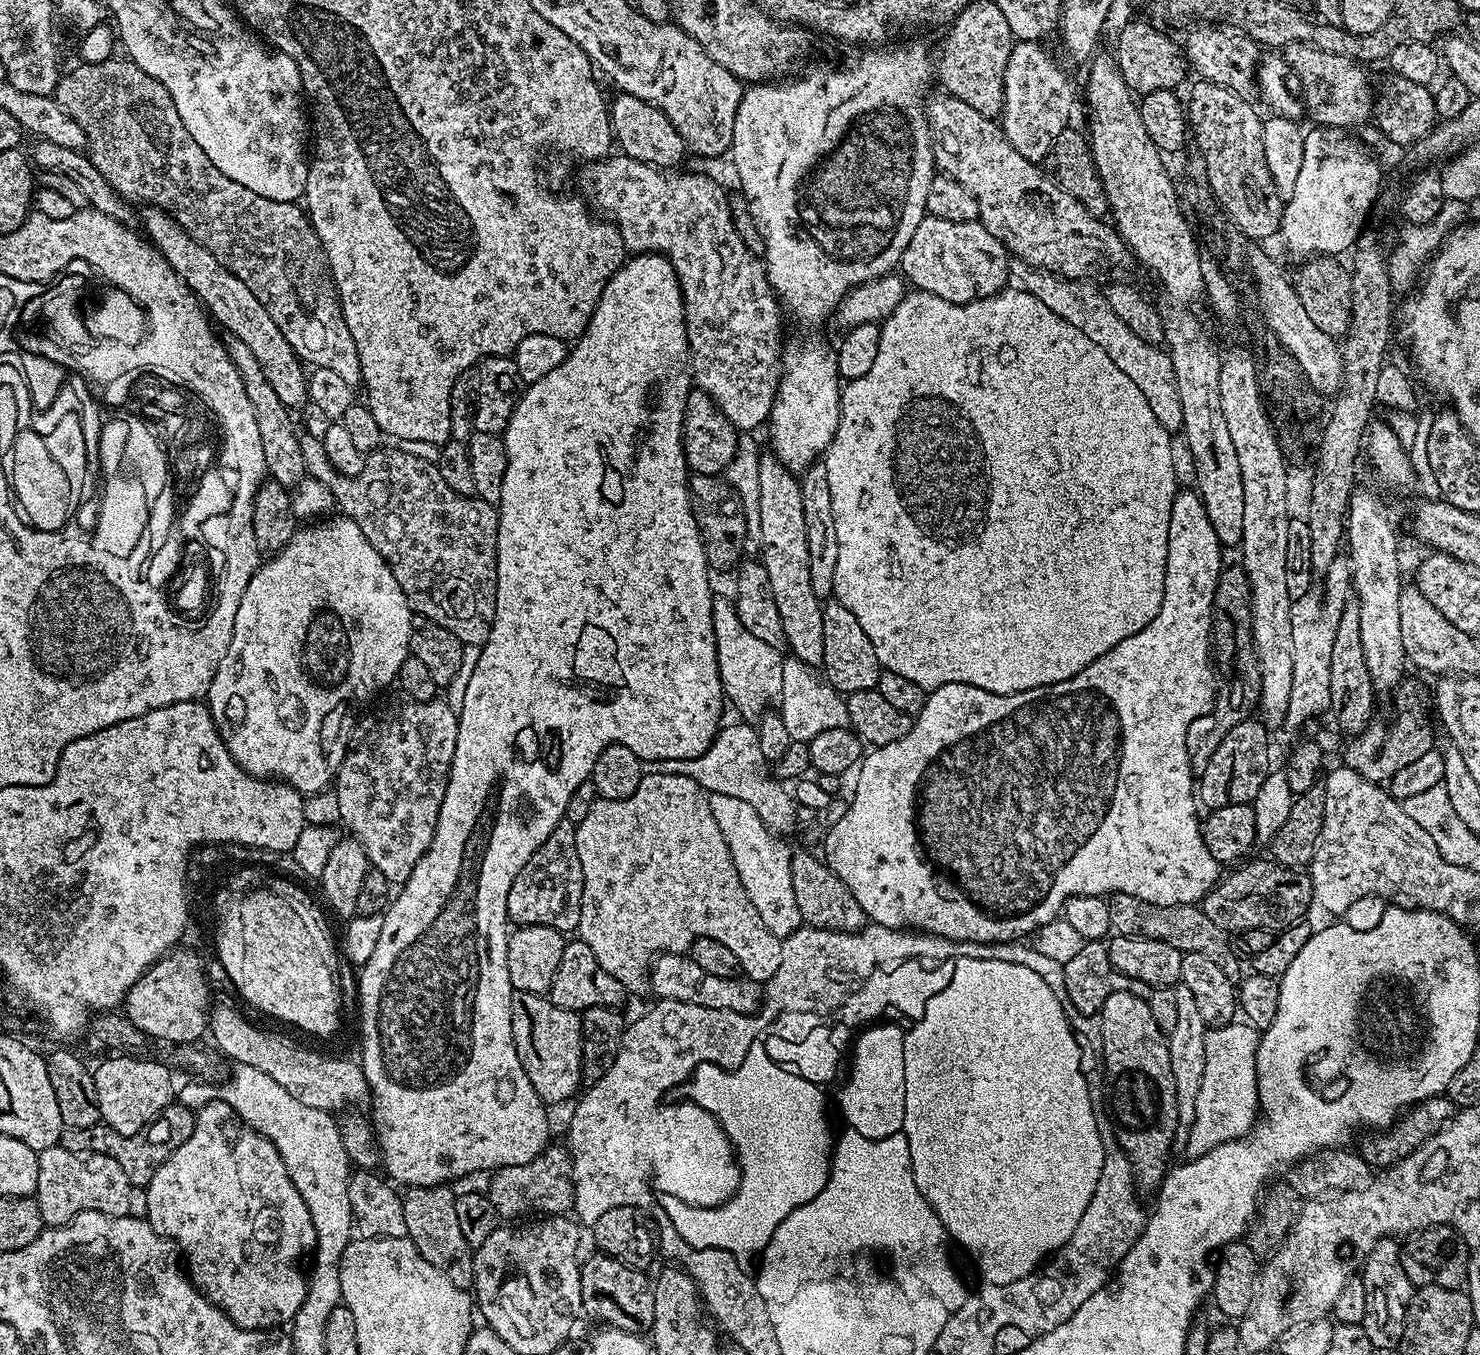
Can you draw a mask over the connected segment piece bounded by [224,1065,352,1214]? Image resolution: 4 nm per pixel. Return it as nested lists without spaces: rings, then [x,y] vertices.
[[[235,1065],[232,1073],[232,1082],[227,1085],[224,1093],[228,1105],[247,1127],[253,1128],[259,1135],[266,1137],[278,1150],[298,1194],[302,1194],[302,1202],[306,1202],[306,1210],[310,1212],[344,1210],[346,1214],[352,1214],[348,1198],[350,1161],[340,1137],[341,1125],[336,1124],[337,1117],[331,1112],[302,1106],[302,1102],[298,1102],[289,1092],[282,1090],[282,1086],[278,1086],[278,1082],[274,1082],[268,1074],[262,1074],[262,1070],[254,1070],[254,1066]]]

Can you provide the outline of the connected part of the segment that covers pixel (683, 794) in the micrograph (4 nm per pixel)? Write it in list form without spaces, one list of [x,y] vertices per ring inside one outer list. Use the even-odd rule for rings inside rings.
[[[678,774],[641,775],[638,790],[634,790],[634,794],[630,794],[630,798],[625,800],[597,798],[594,806],[590,806],[590,814],[586,814],[586,818],[582,818],[582,822],[576,825],[576,845],[578,846],[578,862],[582,862],[582,882],[584,883],[582,902],[580,903],[579,939],[584,940],[586,946],[590,946],[590,950],[594,950],[594,958],[598,958],[598,966],[602,966],[602,970],[606,970],[606,974],[614,974],[614,978],[618,978],[618,982],[622,982],[625,989],[632,990],[632,987],[643,976],[645,979],[646,963],[653,954],[687,953],[692,947],[693,939],[697,936],[714,938],[718,942],[722,942],[722,946],[730,946],[730,951],[738,958],[741,969],[764,968],[758,973],[761,981],[771,981],[774,970],[778,970],[778,966],[782,966],[784,945],[781,937],[770,934],[770,930],[766,930],[766,926],[762,926],[762,918],[758,918],[758,910],[754,910],[754,902],[750,902],[740,881],[734,858],[728,848],[728,842],[710,810],[708,796],[705,790],[690,778]]]

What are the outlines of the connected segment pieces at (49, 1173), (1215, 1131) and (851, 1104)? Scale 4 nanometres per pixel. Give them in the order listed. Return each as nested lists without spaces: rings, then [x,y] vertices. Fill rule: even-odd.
[[[59,1146],[47,1148],[38,1153],[38,1186],[34,1198],[42,1210],[45,1225],[59,1226],[69,1223],[79,1212],[101,1212],[107,1216],[126,1216],[130,1210],[130,1194],[133,1186],[126,1178],[125,1171],[114,1158],[101,1155],[93,1164],[87,1164],[77,1153]]]
[[[1242,1020],[1213,1025],[1204,1035],[1206,1065],[1195,1098],[1197,1115],[1191,1121],[1186,1142],[1189,1157],[1208,1153],[1218,1145],[1239,1139],[1248,1130],[1252,1115],[1252,1075],[1255,1074],[1255,1054],[1260,1050],[1260,1037],[1259,1029]]]
[[[913,1027],[900,1031],[878,1028],[864,1036],[862,1048],[856,1048],[855,1072],[851,1084],[838,1093],[840,1106],[834,1110],[834,1126],[828,1132],[838,1132],[838,1138],[860,1136],[862,1142],[879,1146],[898,1138],[898,1124],[906,1114],[907,1042]]]

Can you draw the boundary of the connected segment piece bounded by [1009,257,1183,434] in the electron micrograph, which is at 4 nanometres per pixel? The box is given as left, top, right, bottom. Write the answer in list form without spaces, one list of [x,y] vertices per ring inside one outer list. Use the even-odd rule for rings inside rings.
[[[1013,257],[1009,261],[1009,275],[1018,280],[1021,289],[1038,298],[1044,306],[1058,314],[1060,318],[1080,330],[1102,350],[1109,354],[1110,360],[1118,366],[1118,370],[1125,373],[1138,390],[1150,403],[1158,422],[1170,434],[1176,434],[1183,427],[1181,416],[1181,402],[1176,398],[1176,379],[1174,378],[1173,362],[1167,351],[1155,344],[1142,341],[1134,334],[1130,326],[1123,322],[1110,307],[1103,289],[1097,284],[1090,283],[1089,279],[1071,279],[1055,271],[1039,265],[1030,265],[1020,257]]]

